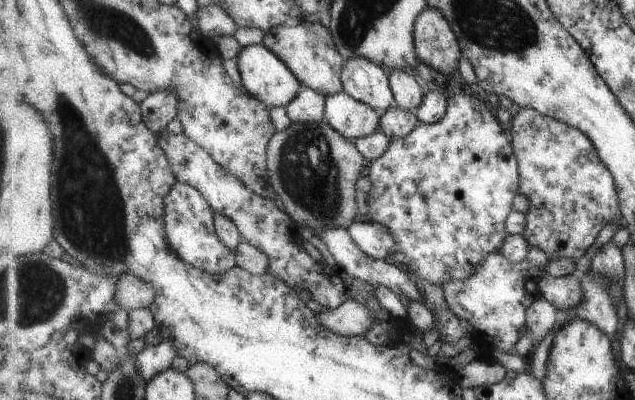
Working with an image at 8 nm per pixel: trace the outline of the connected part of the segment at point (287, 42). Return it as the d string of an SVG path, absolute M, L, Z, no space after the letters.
M299 21L297 25L280 25L270 29L263 37L263 43L274 51L302 81L325 97L344 91L342 71L347 59L337 49L335 38L329 27L320 22Z

